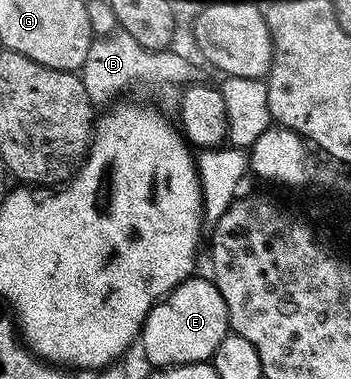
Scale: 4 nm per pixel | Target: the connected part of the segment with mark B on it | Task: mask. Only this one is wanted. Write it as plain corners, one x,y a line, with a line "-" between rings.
121,29
92,41
80,74
83,87
94,105
109,104
116,99
114,97
132,87
154,87
172,81
216,85
222,77
220,70
213,68
211,71
202,71
169,49
146,49
129,32

